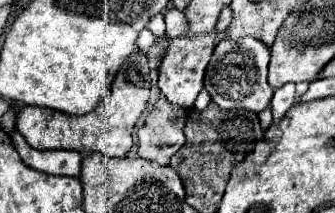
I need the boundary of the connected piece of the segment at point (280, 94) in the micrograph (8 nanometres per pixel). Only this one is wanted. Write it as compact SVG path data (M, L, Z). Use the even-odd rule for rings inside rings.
M288 83L286 87L276 89L274 97L272 97L272 103L270 103L270 109L272 109L272 115L274 115L274 123L278 123L294 103L296 103L296 89L294 89L292 83Z

